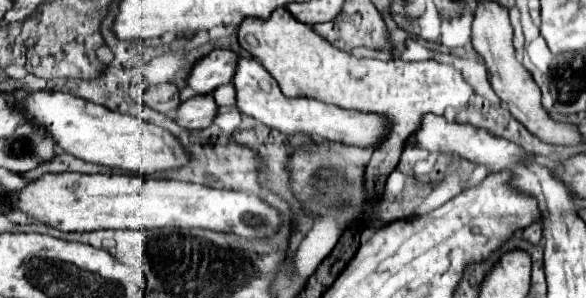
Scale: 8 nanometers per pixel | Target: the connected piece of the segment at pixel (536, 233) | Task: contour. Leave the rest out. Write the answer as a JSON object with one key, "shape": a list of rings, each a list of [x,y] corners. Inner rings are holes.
{"shape":[[[534,222],[534,224],[526,226],[522,236],[524,236],[528,242],[532,242],[532,244],[538,244],[538,242],[542,240],[542,226],[540,226],[540,222]]]}

